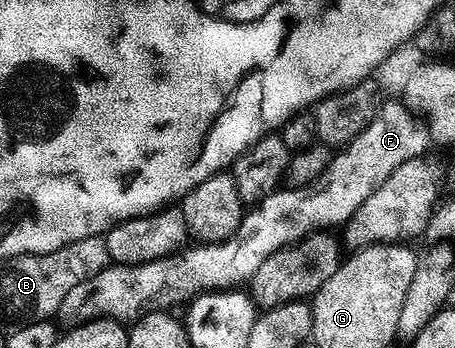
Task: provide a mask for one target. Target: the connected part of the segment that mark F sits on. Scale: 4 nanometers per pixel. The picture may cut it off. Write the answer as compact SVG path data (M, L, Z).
M403 101L388 102L385 106L383 103L371 124L354 141L348 143L346 148L333 153L326 172L322 172L319 180L313 182L311 186L304 186L301 190L281 188L270 196L266 196L261 202L255 203L245 213L234 236L230 236L224 242L192 244L171 254L169 258L150 260L146 264L137 266L109 264L102 272L98 272L98 276L90 276L90 280L82 280L82 284L70 288L66 300L62 300L58 318L61 318L65 322L63 325L68 328L80 326L84 322L92 322L96 318L113 318L116 322L132 324L146 317L147 314L171 311L173 309L171 306L176 306L179 302L187 303L197 294L227 290L247 283L254 276L254 272L258 272L258 268L266 261L266 256L274 256L274 252L296 245L300 239L308 237L309 234L323 231L325 228L336 228L347 222L348 218L360 207L362 200L366 200L366 196L373 194L382 184L382 180L386 180L386 176L390 176L399 166L406 164L406 160L421 157L425 153L424 148L429 146L430 139L427 129L415 120L417 121Z

